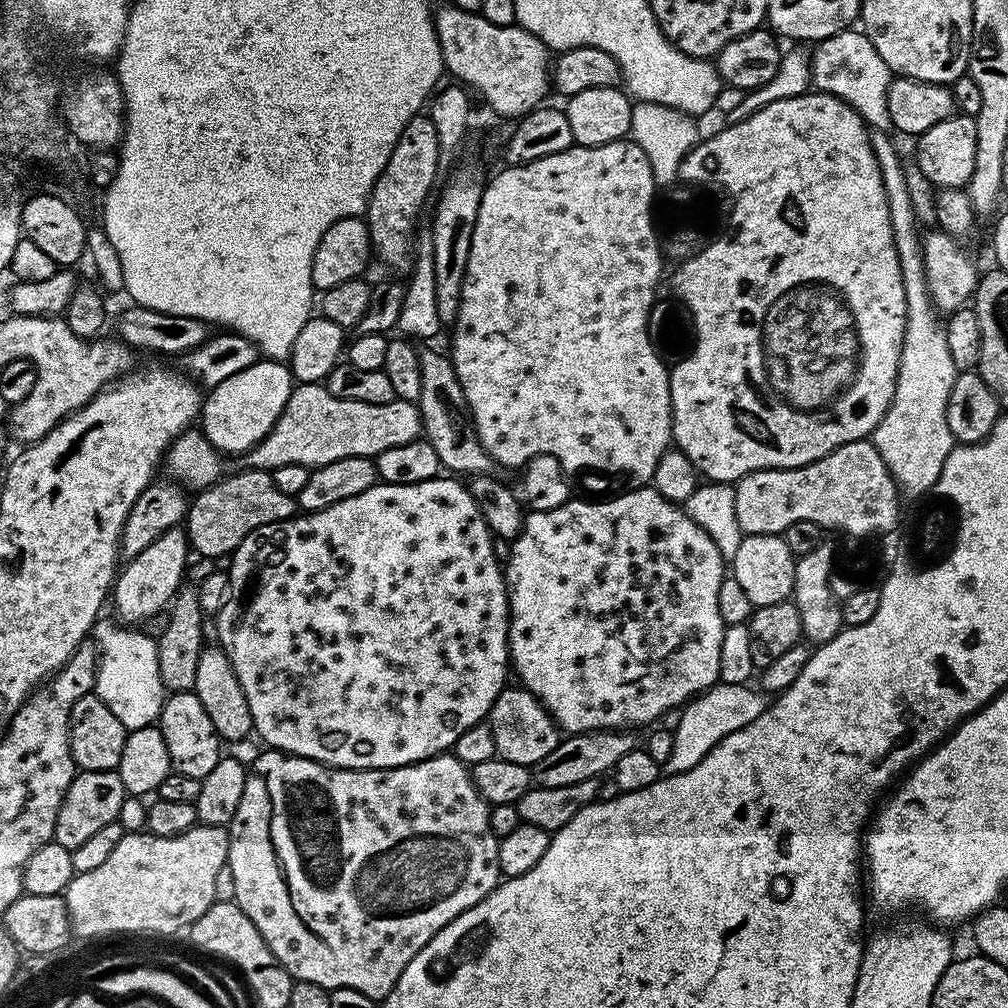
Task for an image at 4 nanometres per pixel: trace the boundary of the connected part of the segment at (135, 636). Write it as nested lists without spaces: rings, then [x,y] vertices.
[[[97,619],[94,625],[94,643],[98,649],[94,695],[102,698],[125,730],[151,728],[159,721],[166,699],[158,674],[156,640],[140,632],[144,630],[104,619]]]

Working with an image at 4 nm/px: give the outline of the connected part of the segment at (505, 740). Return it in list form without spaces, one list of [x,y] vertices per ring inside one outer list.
[[[506,686],[498,694],[494,706],[488,711],[486,723],[492,732],[496,756],[506,762],[534,766],[550,754],[560,744],[561,729],[556,727],[551,716],[540,705],[536,696],[530,694],[522,686]]]

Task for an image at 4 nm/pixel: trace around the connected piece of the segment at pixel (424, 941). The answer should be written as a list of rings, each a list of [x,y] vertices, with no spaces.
[[[264,750],[264,753],[253,764],[250,764],[247,774],[248,777],[242,790],[242,802],[238,802],[238,810],[234,814],[232,823],[227,825],[226,828],[228,834],[228,863],[226,867],[230,870],[230,874],[234,874],[234,894],[236,895],[234,903],[246,914],[246,918],[250,918],[250,922],[254,922],[254,926],[258,926],[258,934],[262,934],[266,946],[270,946],[270,950],[276,955],[280,965],[296,980],[314,982],[318,986],[329,990],[333,988],[362,990],[362,994],[366,994],[366,998],[377,1002],[385,1000],[394,990],[402,970],[406,970],[406,966],[412,961],[414,954],[418,954],[422,950],[422,946],[426,946],[430,942],[430,938],[434,938],[434,934],[438,934],[438,930],[442,930],[447,924],[454,922],[454,918],[458,918],[458,914],[462,914],[466,910],[470,910],[470,906],[482,902],[482,898],[486,898],[486,894],[494,891],[496,885],[502,879],[500,867],[498,866],[498,838],[492,833],[492,827],[490,826],[490,805],[482,799],[478,789],[472,785],[472,774],[469,765],[457,759],[454,754],[431,756],[428,760],[419,760],[417,764],[407,764],[397,768],[362,768],[357,770],[354,768],[330,768],[326,764],[318,763],[316,760],[307,760],[301,756],[285,754],[275,750]]]

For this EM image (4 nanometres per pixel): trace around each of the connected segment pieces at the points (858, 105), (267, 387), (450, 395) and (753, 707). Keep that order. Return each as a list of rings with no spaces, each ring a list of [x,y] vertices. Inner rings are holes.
[[[860,30],[839,32],[819,41],[815,45],[816,53],[811,53],[812,82],[821,92],[837,96],[854,109],[869,129],[888,132],[892,128],[892,119],[888,109],[888,87],[894,79],[893,72],[882,60],[870,38]]]
[[[267,358],[257,359],[254,366],[246,366],[246,370],[226,378],[226,382],[218,382],[218,386],[214,386],[203,397],[198,417],[199,427],[217,452],[246,454],[256,447],[256,443],[284,413],[293,387],[294,377],[287,363]]]
[[[423,349],[420,352],[422,366],[422,394],[418,401],[422,436],[434,446],[441,465],[448,468],[449,473],[459,474],[464,478],[483,476],[491,473],[494,461],[476,433],[476,426],[472,422],[472,414],[468,411],[466,394],[458,382],[458,374],[454,370],[451,359],[434,349]]]
[[[717,682],[711,688],[701,692],[699,696],[683,705],[680,717],[676,720],[676,728],[671,729],[673,745],[670,756],[662,765],[663,771],[669,776],[677,776],[702,760],[726,734],[734,734],[734,730],[742,730],[742,726],[750,726],[758,714],[768,708],[769,697],[765,693],[750,688],[747,683],[740,685],[726,685]],[[684,712],[684,713],[683,713]]]

